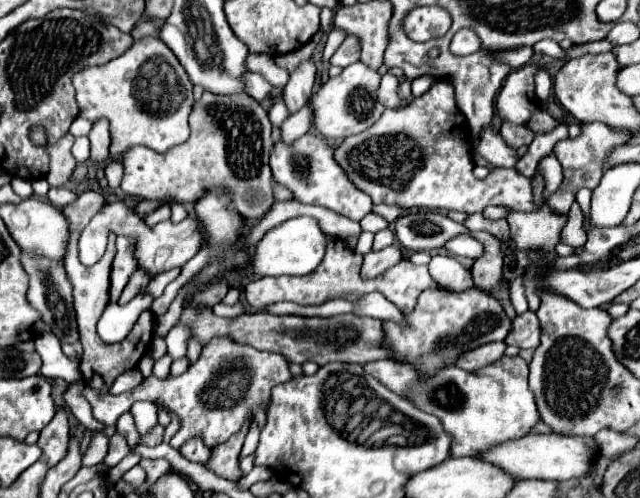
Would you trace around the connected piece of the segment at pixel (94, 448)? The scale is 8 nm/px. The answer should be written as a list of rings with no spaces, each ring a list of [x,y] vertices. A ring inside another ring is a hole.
[[[96,431],[92,437],[90,437],[90,445],[88,445],[88,451],[82,459],[82,465],[96,465],[96,463],[102,463],[104,461],[104,455],[108,451],[108,437],[100,431]]]

